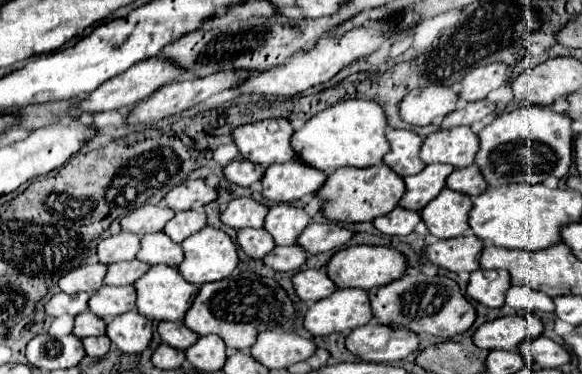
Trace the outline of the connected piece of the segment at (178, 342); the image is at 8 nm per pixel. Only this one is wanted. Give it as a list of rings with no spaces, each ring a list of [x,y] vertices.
[[[161,321],[157,331],[165,345],[171,345],[177,349],[187,349],[199,339],[199,335],[195,335],[195,331],[191,331],[189,327],[183,325],[183,321]]]

